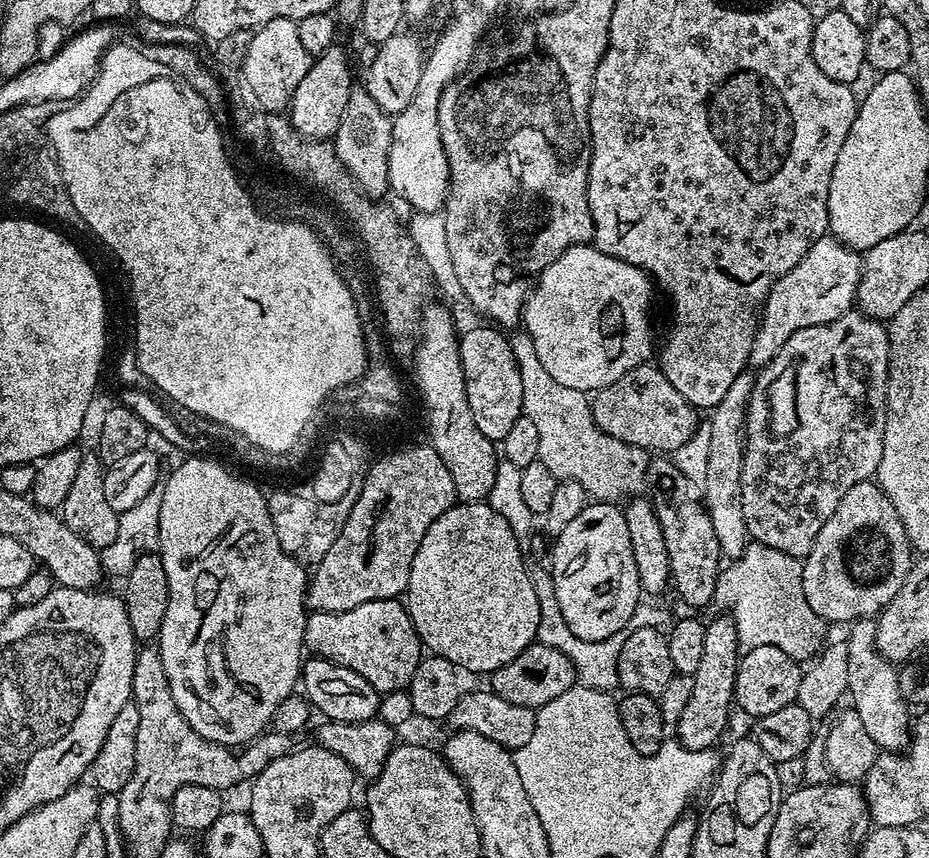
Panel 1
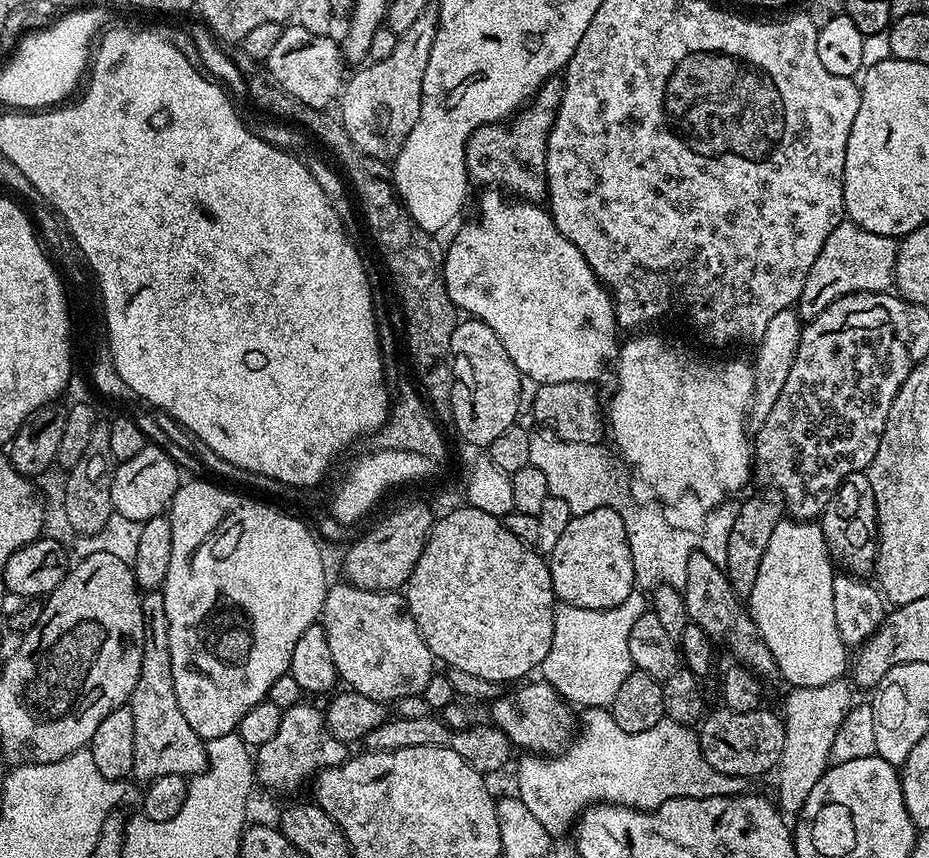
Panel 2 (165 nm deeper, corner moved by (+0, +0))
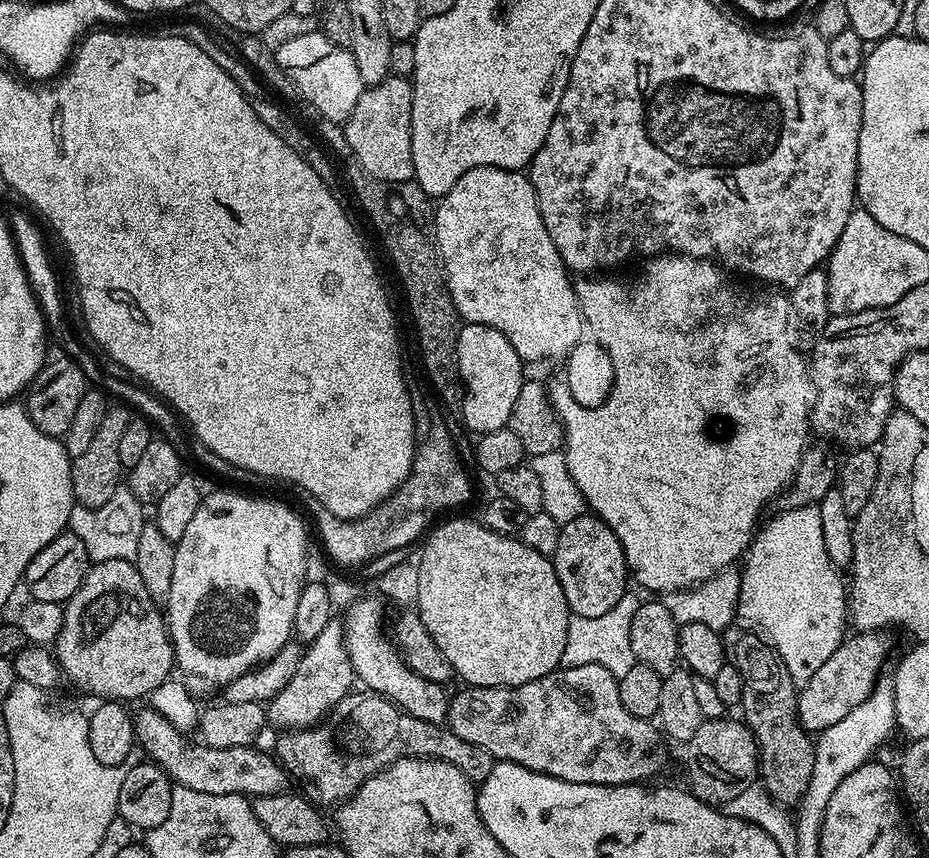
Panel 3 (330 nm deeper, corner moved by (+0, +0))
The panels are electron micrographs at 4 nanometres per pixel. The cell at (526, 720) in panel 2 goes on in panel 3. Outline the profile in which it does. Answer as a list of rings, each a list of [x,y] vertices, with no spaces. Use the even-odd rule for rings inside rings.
[[[598,663],[568,668],[562,666],[550,674],[543,675],[542,678],[536,678],[533,682],[523,683],[518,687],[463,687],[462,691],[449,699],[445,723],[452,733],[458,735],[458,738],[472,745],[482,746],[497,761],[526,766],[527,769],[571,784],[622,785],[646,782],[649,781],[648,778],[660,773],[668,762],[668,754],[660,744],[662,736],[659,729],[651,721],[629,714],[622,704],[619,681],[608,669]]]

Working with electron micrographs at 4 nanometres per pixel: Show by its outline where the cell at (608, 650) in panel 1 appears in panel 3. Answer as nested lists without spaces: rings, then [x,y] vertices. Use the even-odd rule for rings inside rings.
[[[628,590],[604,615],[598,615],[597,618],[571,615],[567,622],[566,645],[560,659],[561,665],[568,668],[598,663],[617,679],[625,675],[637,663],[633,647],[630,646],[630,622],[633,621],[634,612],[640,603],[641,599]]]

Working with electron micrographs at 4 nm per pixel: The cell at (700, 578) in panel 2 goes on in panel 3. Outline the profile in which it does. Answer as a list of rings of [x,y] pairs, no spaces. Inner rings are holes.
[[[732,626],[727,629],[726,656],[742,674],[747,689],[742,701],[742,720],[760,749],[759,783],[780,804],[799,805],[808,789],[810,774],[814,774],[816,746],[813,737],[804,731],[800,719],[796,717],[798,685],[790,678],[786,662],[782,662],[780,655],[763,635],[752,630],[739,632],[737,628]]]

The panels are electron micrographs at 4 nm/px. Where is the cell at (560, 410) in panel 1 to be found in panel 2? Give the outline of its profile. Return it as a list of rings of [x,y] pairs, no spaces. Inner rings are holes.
[[[538,434],[532,436],[530,464],[537,466],[545,475],[549,495],[562,498],[570,506],[573,516],[609,507],[614,491],[614,474],[609,469],[613,460],[611,453],[598,444],[566,443],[546,438]]]

